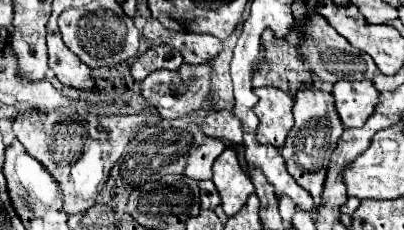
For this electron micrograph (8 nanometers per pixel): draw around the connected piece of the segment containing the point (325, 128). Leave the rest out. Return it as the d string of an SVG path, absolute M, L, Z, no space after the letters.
M301 90L295 96L295 106L293 106L293 116L295 116L295 126L289 132L289 138L285 140L285 146L281 148L281 156L285 158L289 174L295 178L299 186L303 186L313 200L321 200L323 184L327 178L327 168L331 154L337 146L337 140L341 132L345 130L337 118L337 112L333 108L333 96L325 90Z

